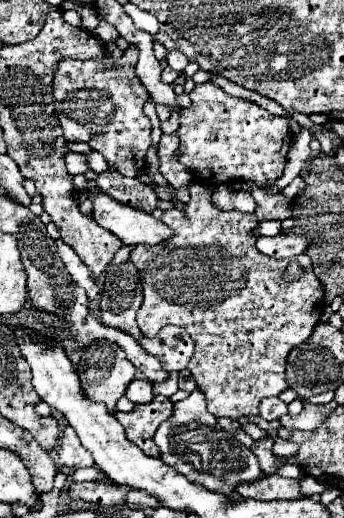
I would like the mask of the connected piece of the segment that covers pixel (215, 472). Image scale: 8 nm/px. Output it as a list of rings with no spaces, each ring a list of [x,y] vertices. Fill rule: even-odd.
[[[192,391],[184,401],[178,401],[174,405],[174,415],[158,427],[154,433],[154,443],[160,447],[162,461],[170,467],[174,467],[180,475],[190,479],[192,483],[202,483],[202,487],[210,487],[210,491],[218,491],[220,495],[228,495],[236,491],[240,483],[252,483],[262,479],[262,469],[258,467],[256,455],[240,445],[234,435],[222,431],[218,427],[216,417],[208,413],[206,409],[206,399],[202,391]],[[198,413],[206,413],[204,421],[204,433],[200,431],[198,439]],[[204,435],[204,437],[202,437]]]

